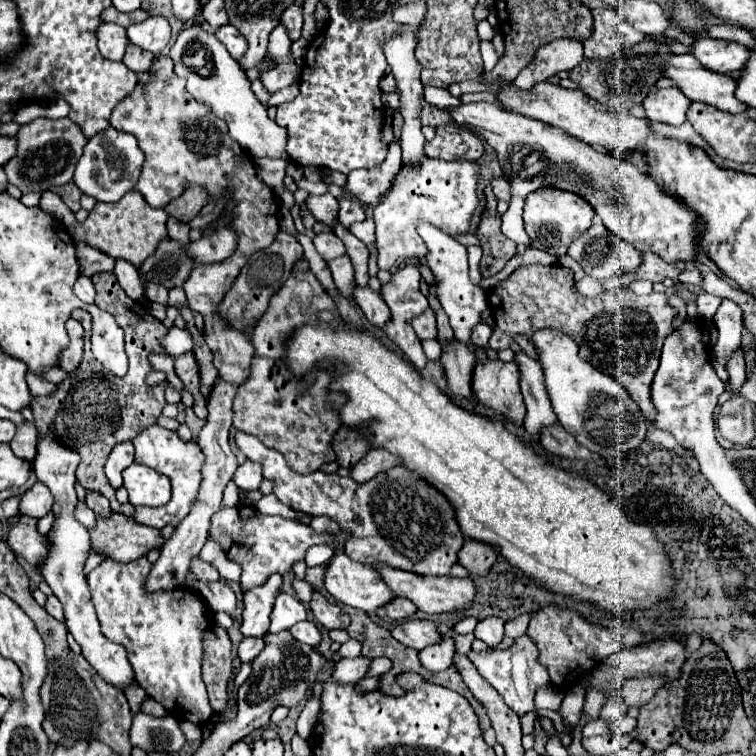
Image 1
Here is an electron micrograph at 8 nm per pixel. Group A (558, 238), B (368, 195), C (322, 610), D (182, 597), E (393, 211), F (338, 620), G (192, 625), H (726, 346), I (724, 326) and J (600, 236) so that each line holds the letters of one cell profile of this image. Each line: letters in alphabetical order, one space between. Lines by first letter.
A
B
C F
D G
E
H I
J

